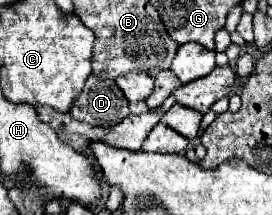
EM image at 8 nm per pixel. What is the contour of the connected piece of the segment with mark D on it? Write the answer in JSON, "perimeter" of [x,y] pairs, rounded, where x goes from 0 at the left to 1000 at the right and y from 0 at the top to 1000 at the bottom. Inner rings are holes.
{"perimeter":[[[331,344],[309,419],[272,465],[257,530],[294,567],[397,595],[449,567],[478,512],[463,447],[419,372],[360,372],[360,353]]]}

